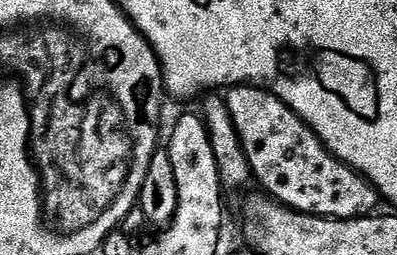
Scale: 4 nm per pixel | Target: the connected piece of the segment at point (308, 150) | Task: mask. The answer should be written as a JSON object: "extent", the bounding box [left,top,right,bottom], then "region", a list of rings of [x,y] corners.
{"extent":[223,85,379,219],"region":[[[242,85],[228,88],[223,98],[231,113],[233,128],[243,145],[252,178],[256,183],[258,181],[268,198],[277,200],[282,207],[289,207],[292,211],[301,211],[304,215],[322,215],[328,219],[359,219],[378,210],[379,196],[369,180],[364,179],[341,159],[336,159],[325,148],[323,141],[319,141],[317,134],[287,104],[279,101],[279,97],[262,87]]]}

